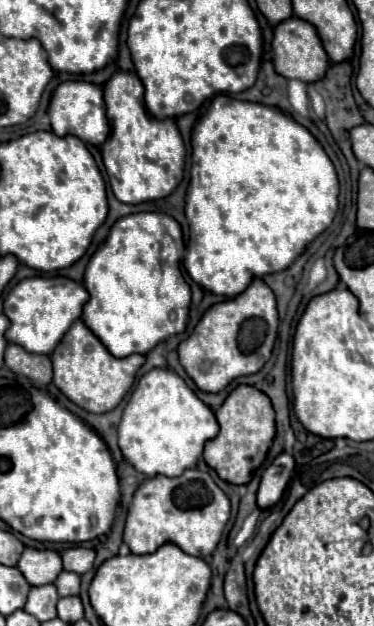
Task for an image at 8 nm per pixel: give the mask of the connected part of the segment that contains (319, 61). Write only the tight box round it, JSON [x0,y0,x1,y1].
[271,17,329,83]

